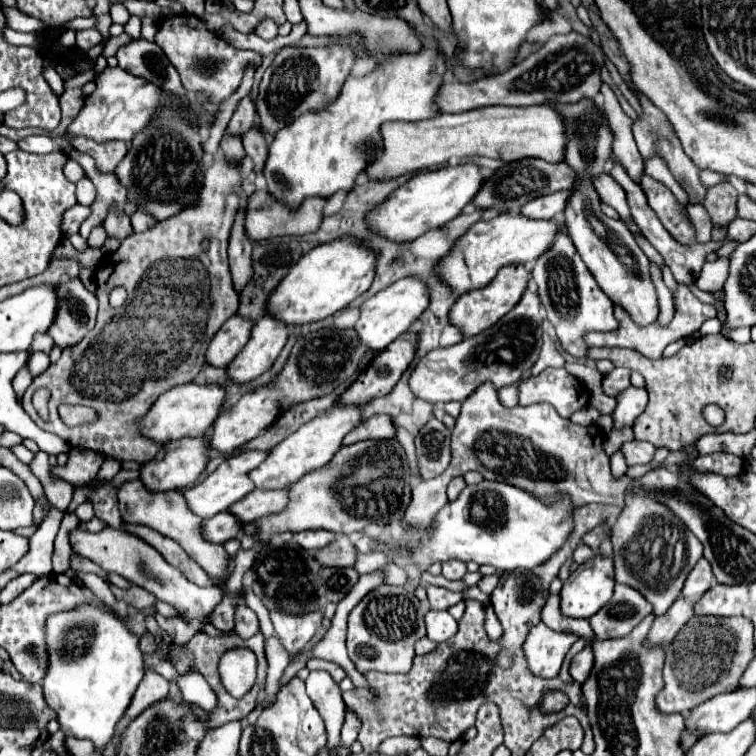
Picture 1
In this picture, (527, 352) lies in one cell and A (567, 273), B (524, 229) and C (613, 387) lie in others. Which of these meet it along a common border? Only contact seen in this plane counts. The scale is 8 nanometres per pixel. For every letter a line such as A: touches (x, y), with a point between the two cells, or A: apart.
A: touches (538, 301)
B: apart
C: apart

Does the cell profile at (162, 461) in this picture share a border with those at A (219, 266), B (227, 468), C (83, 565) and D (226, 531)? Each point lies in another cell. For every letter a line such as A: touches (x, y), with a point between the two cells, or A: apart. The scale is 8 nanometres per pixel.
A: touches (155, 457)
B: touches (191, 485)
C: apart
D: apart

